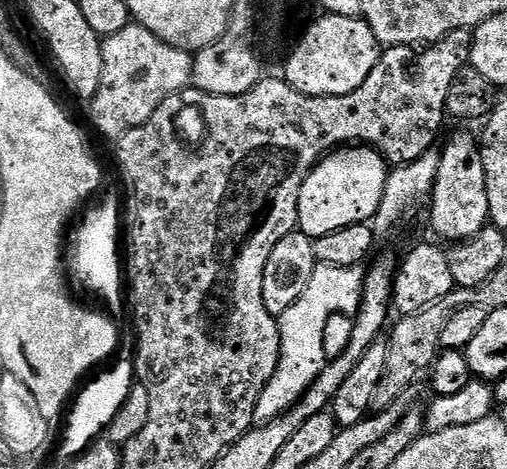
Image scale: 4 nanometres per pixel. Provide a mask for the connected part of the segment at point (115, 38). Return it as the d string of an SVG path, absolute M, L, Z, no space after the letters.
M135 22L128 24L126 30L118 30L118 34L110 34L102 40L102 82L98 86L98 94L90 102L92 108L92 124L104 136L119 138L127 134L134 126L142 126L166 98L183 93L192 83L191 51L175 48L168 44L158 34L146 30Z

